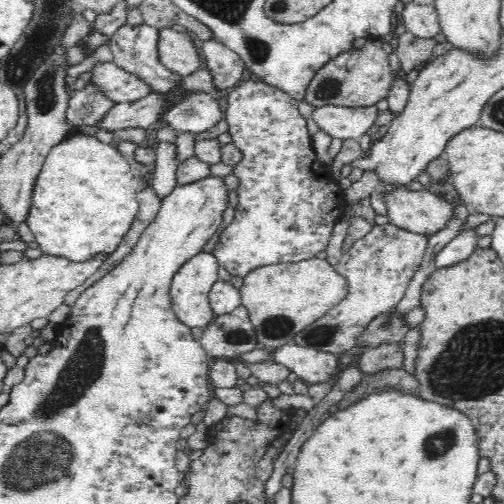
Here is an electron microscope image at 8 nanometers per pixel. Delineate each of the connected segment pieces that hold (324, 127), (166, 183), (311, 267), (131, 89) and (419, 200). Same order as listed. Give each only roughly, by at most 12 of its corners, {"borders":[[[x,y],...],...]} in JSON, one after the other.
{"borders":[[[325,104],[310,116],[333,138],[358,140],[374,125],[375,106]],[[172,142],[156,144],[147,181],[163,199],[178,185]],[[316,256],[257,266],[239,295],[262,348],[338,304],[346,283]],[[96,62],[87,85],[112,102],[134,102],[152,90],[112,62]],[[393,191],[384,204],[394,226],[432,236],[456,206],[429,191]]]}

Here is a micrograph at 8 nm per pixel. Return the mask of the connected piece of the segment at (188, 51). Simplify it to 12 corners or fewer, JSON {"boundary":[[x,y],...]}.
{"boundary":[[159,29],[162,64],[181,75],[200,69],[188,32]]}

